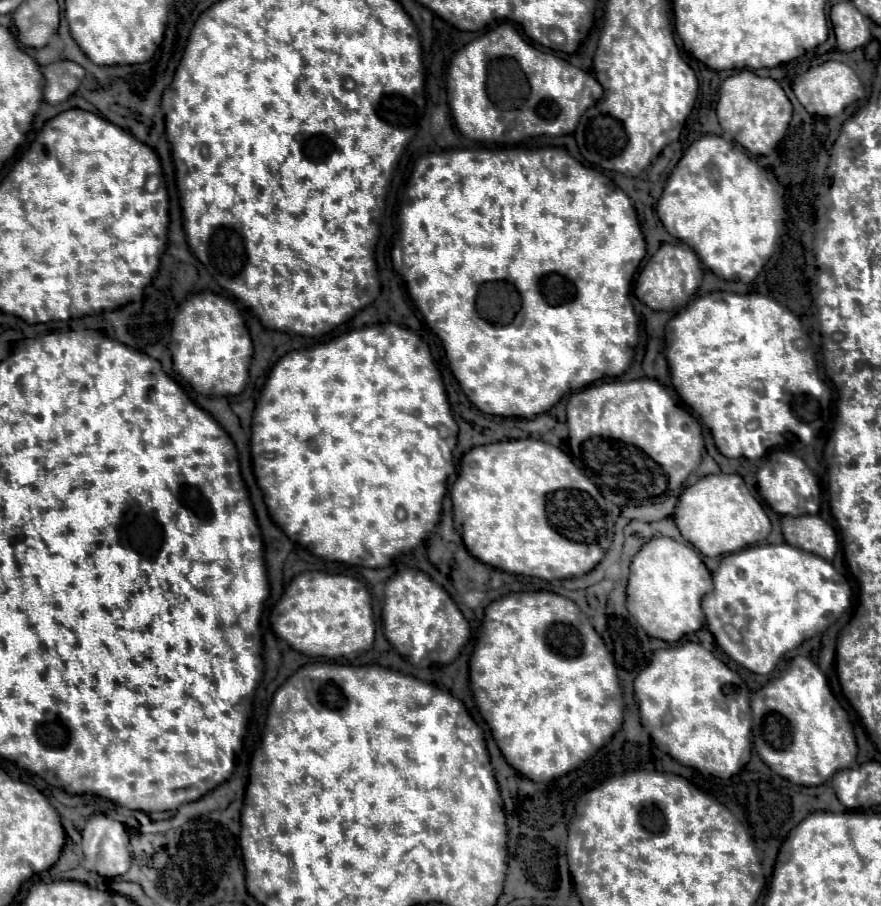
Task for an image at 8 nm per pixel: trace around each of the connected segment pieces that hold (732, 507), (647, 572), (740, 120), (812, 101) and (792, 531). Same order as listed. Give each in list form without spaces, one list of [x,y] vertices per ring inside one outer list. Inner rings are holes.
[[[739,474],[703,476],[679,496],[673,520],[681,536],[705,556],[723,556],[745,546],[763,542],[771,532],[771,522],[761,504],[747,490]]]
[[[659,536],[659,538],[651,538],[649,542],[645,542],[631,560],[629,580],[627,580],[627,610],[651,638],[677,642],[685,634],[697,632],[703,626],[705,614],[701,610],[701,598],[711,590],[713,590],[711,572],[705,568],[697,552],[673,538]]]
[[[741,70],[725,78],[719,88],[717,118],[725,136],[739,142],[755,156],[765,156],[777,146],[777,142],[787,132],[791,112],[793,112],[793,106],[785,96],[783,88],[779,86],[779,82],[775,82],[773,78],[761,78],[751,70]]]
[[[825,62],[825,64],[809,68],[801,78],[795,80],[793,92],[809,114],[817,114],[817,116],[825,116],[825,118],[841,114],[851,102],[865,96],[865,90],[863,90],[859,78],[843,62]]]
[[[783,516],[783,536],[787,544],[833,560],[837,550],[835,530],[819,516]]]

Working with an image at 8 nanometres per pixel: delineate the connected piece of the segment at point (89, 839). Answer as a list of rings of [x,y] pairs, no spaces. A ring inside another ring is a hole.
[[[93,814],[81,830],[81,836],[83,854],[95,866],[99,876],[115,878],[129,870],[129,836],[121,822],[105,814]]]

